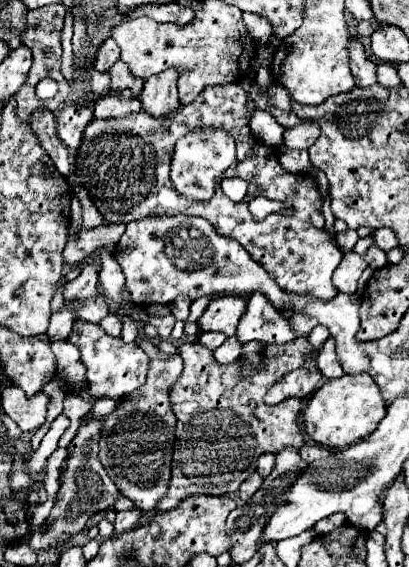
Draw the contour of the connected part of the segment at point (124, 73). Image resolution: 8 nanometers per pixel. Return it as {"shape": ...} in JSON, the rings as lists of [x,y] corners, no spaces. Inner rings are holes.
{"shape":[[[121,59],[109,69],[109,73],[111,73],[111,91],[131,89],[133,93],[141,93],[143,79],[137,79]]]}

